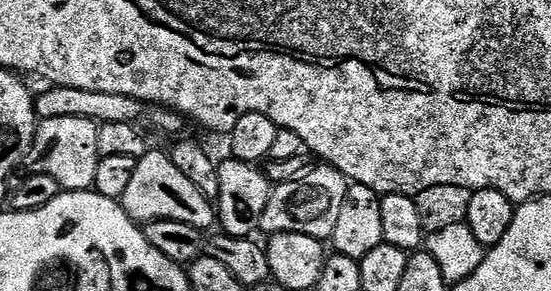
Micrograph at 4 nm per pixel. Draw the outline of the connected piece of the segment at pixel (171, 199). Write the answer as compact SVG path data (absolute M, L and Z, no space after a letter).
M148 150L144 156L138 157L137 170L133 170L133 178L129 182L129 187L125 190L121 203L124 210L131 215L131 219L136 222L172 220L173 222L185 222L194 228L207 230L210 229L210 224L214 225L217 220L216 205L207 200L205 194L201 194L201 190L197 190L197 186L193 186L193 182L189 182L189 178L185 178L185 174L181 174L181 170L177 170L177 166L172 162L166 151Z

